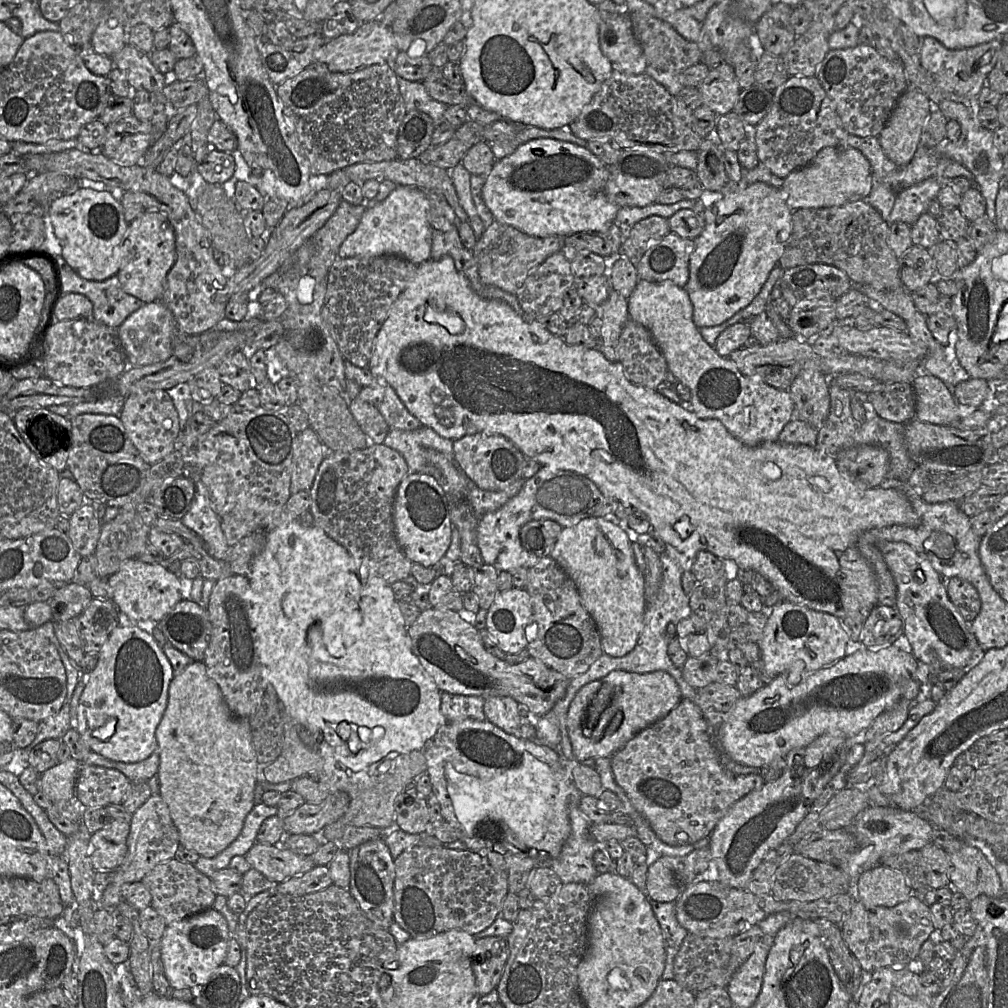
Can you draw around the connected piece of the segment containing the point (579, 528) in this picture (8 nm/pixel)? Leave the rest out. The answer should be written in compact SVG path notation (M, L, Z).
M590 517L575 526L563 528L550 554L574 582L581 604L599 631L603 652L612 657L623 657L631 652L643 630L646 610L644 578L636 564L632 544L618 525L601 517Z

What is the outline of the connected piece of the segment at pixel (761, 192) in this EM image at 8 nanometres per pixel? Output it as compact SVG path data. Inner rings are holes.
M755 182L742 190L724 195L707 207L703 211L703 215L705 219L705 226L701 234L694 239L695 249L689 259L689 279L684 287L693 305L693 321L698 328L719 325L727 321L735 313L745 308L752 302L766 282L771 270L778 264L792 227L792 210L786 203L785 193L781 188L776 188L763 182Z

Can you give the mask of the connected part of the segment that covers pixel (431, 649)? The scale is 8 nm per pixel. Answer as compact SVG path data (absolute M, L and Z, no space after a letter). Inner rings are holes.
M430 607L408 627L413 653L441 692L464 696L508 696L542 716L564 697L570 679L529 657L519 664L509 664L488 653L478 630L463 620L458 612Z

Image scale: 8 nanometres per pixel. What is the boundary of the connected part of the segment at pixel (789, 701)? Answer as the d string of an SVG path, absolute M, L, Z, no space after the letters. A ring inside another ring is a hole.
M847 643L847 654L841 660L829 667L817 670L815 672L803 671L802 679L796 685L790 685L787 682L787 674L783 674L776 676L770 684L764 685L761 689L752 695L748 697L741 697L733 706L733 708L723 715L723 722L719 730L719 743L723 751L735 762L746 766L762 768L771 764L777 758L785 758L787 754L794 749L808 746L815 739L825 734L833 736L845 736L847 738L863 735L866 729L872 724L872 722L884 711L894 707L902 700L916 701L921 698L921 684L917 677L917 669L918 660L915 658L912 652L906 651L896 645L889 645L888 647L882 647L878 649L861 647L857 650L851 651L851 647L849 647Z

